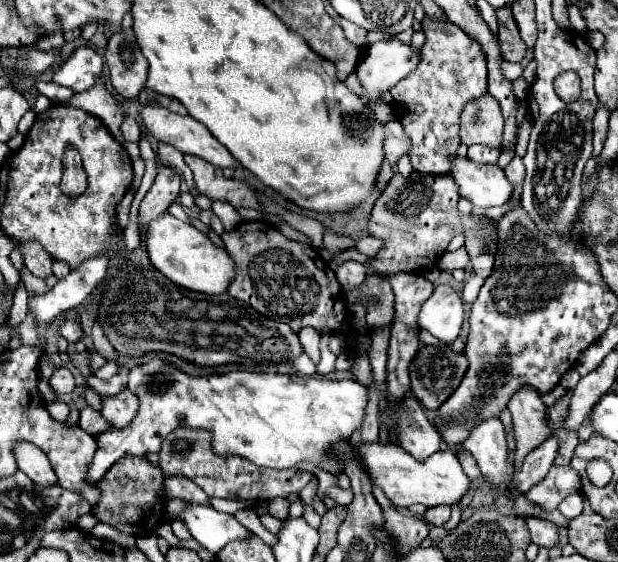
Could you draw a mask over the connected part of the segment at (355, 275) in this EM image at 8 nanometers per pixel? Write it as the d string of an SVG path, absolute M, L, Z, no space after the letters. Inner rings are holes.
M345 260L337 268L337 280L339 280L343 292L351 292L357 286L361 286L361 282L365 280L365 266L361 266L359 262L353 262L353 260Z

